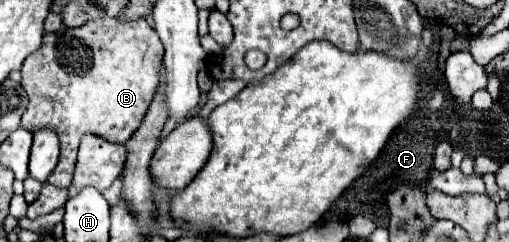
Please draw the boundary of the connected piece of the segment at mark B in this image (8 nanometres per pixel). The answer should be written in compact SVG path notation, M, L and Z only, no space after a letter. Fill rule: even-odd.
M121 16L101 18L79 28L61 28L57 34L43 36L41 48L27 56L21 68L21 86L29 96L29 106L21 118L21 126L31 132L39 128L51 128L61 140L61 156L57 168L47 178L49 184L57 188L71 186L81 136L95 134L107 142L117 144L125 144L133 136L157 90L163 52L165 50L161 50L161 40L157 38L157 32L143 18L139 18L137 22L125 22L125 18Z

